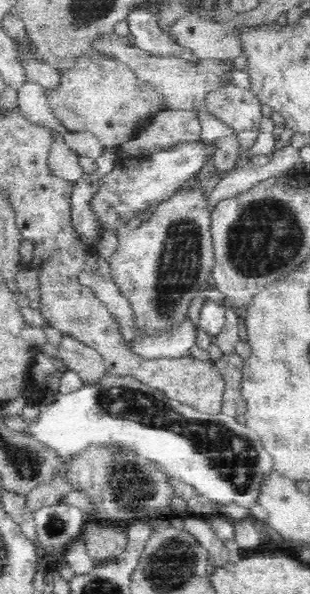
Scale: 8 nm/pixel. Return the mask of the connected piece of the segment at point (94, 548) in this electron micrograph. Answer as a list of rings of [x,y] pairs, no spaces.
[[[86,519],[81,539],[95,566],[119,556],[128,545],[125,528],[121,525],[90,519]]]

